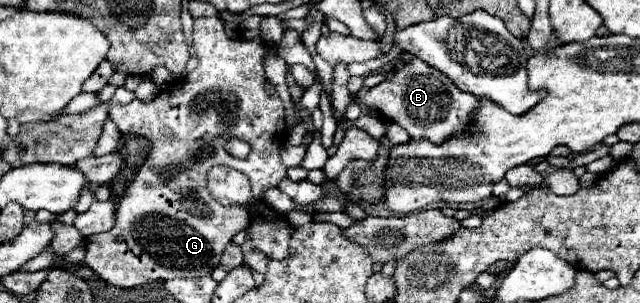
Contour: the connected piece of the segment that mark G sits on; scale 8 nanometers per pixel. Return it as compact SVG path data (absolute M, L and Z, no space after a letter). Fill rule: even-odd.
M219 17L195 19L193 27L193 47L197 53L197 67L185 79L177 81L173 87L161 91L153 101L133 99L129 105L111 105L109 119L125 135L141 136L151 141L151 151L135 181L127 187L125 197L117 203L117 225L85 241L85 263L99 273L103 281L117 287L139 287L151 281L169 281L175 277L193 279L211 275L219 267L221 255L227 243L239 231L249 227L247 207L223 207L207 191L207 171L213 165L229 165L243 171L251 179L255 195L261 197L269 187L277 187L287 175L287 167L281 163L280 149L287 141L288 130L283 101L277 95L265 91L265 71L263 57L269 53L265 39L247 39L243 35L229 37L225 33L225 21ZM231 139L243 139L251 145L247 159L235 159L225 151L225 143Z

